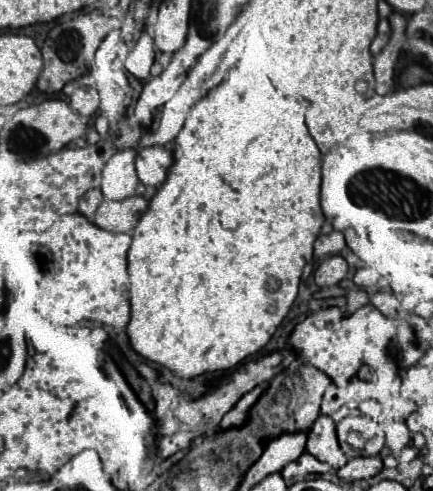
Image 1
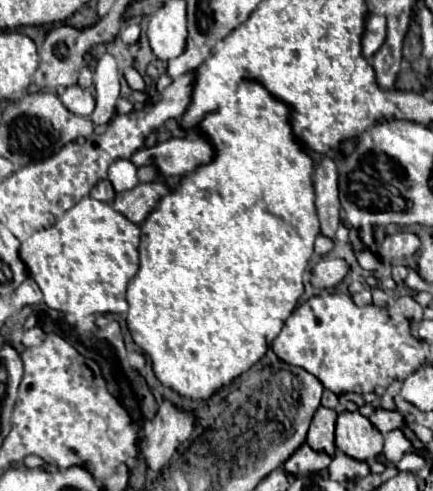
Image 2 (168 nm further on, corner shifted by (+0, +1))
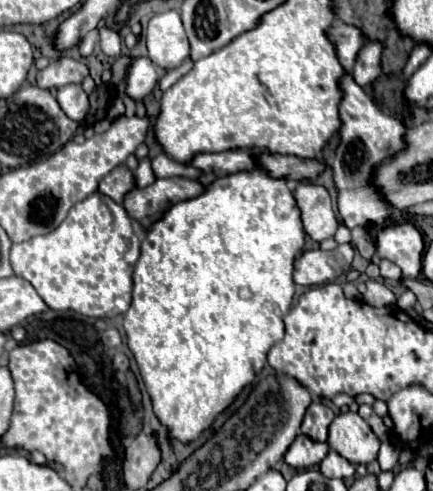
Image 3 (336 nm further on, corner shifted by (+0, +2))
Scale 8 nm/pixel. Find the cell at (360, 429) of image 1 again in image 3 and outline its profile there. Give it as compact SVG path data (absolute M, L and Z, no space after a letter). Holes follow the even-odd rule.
M342 413L330 423L328 445L354 465L368 465L380 449L374 431L358 413Z

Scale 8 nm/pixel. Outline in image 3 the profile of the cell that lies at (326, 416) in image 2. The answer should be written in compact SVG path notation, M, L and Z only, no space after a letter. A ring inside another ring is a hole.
M312 403L308 409L306 409L306 415L304 415L304 421L302 421L302 427L300 431L308 437L312 437L314 441L326 441L328 439L328 425L332 423L334 419L334 413L330 407L326 407L324 403Z

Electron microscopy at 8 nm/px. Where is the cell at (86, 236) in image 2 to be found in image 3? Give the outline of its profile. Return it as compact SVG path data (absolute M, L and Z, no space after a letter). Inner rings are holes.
M98 191L92 193L88 199L76 203L76 205L70 209L68 217L64 219L64 223L62 223L58 229L54 229L52 233L34 237L34 239L24 241L24 243L18 243L18 245L12 245L12 249L10 249L10 265L12 265L12 269L14 269L14 275L18 275L18 277L30 281L30 283L34 285L34 289L38 291L38 295L46 301L46 305L48 305L50 309L56 309L56 311L66 311L66 309L70 309L70 311L76 311L76 313L82 311L84 315L92 315L92 311L94 311L94 313L98 311L100 317L112 317L112 315L116 317L116 315L120 315L120 313L126 311L126 303L128 303L128 299L130 299L130 295L132 295L132 273L134 273L134 265L136 265L138 257L140 257L140 239L138 239L138 235L136 235L134 229L132 229L132 221L130 221L130 217L128 217L126 209L124 209L122 205L114 203L110 197L98 193ZM112 291L114 291L114 311L112 311L112 305L108 303L110 297L112 297ZM82 297L84 297L84 303L80 301ZM104 299L108 299L108 301L104 303ZM120 303L122 303L122 305L120 305ZM82 305L84 305L84 307L82 307ZM88 311L90 311L90 313L88 313Z

